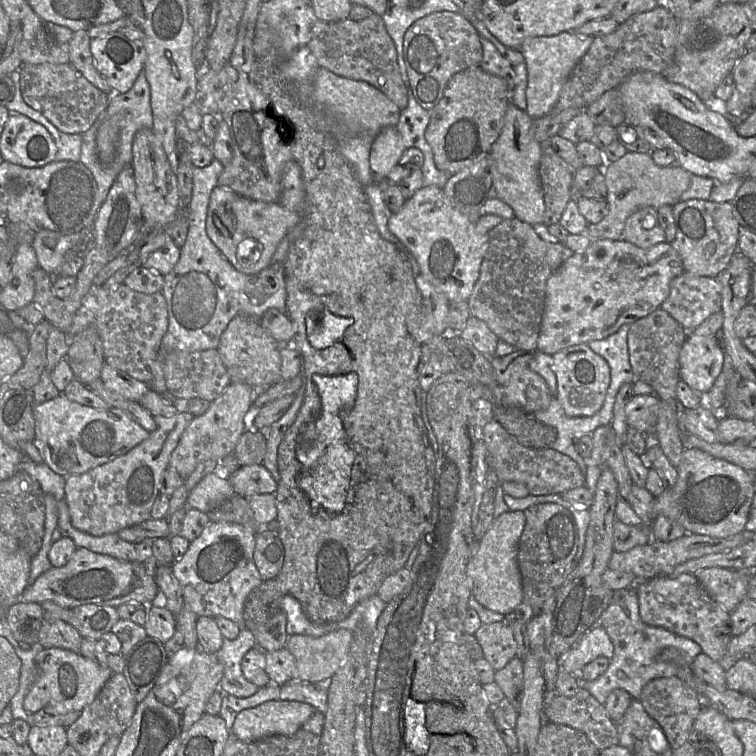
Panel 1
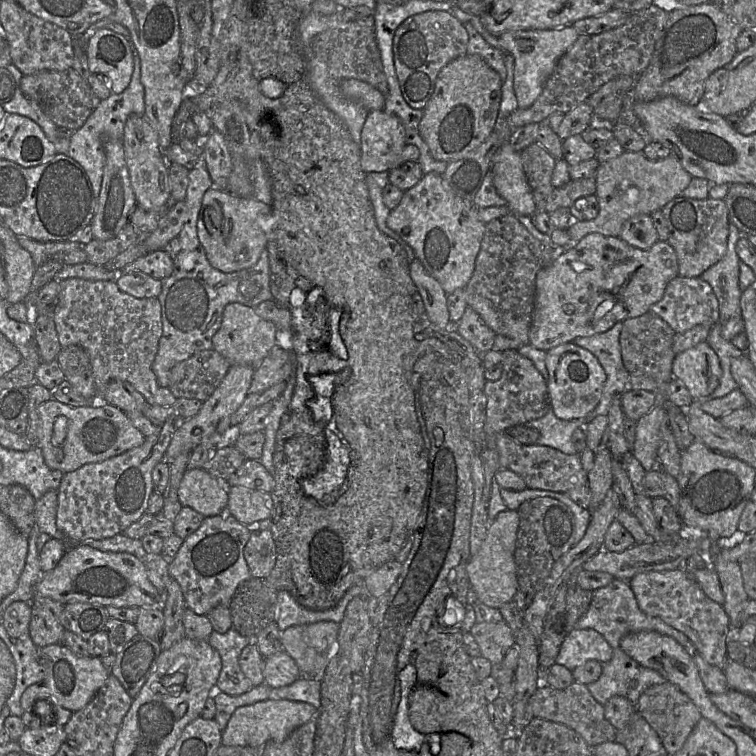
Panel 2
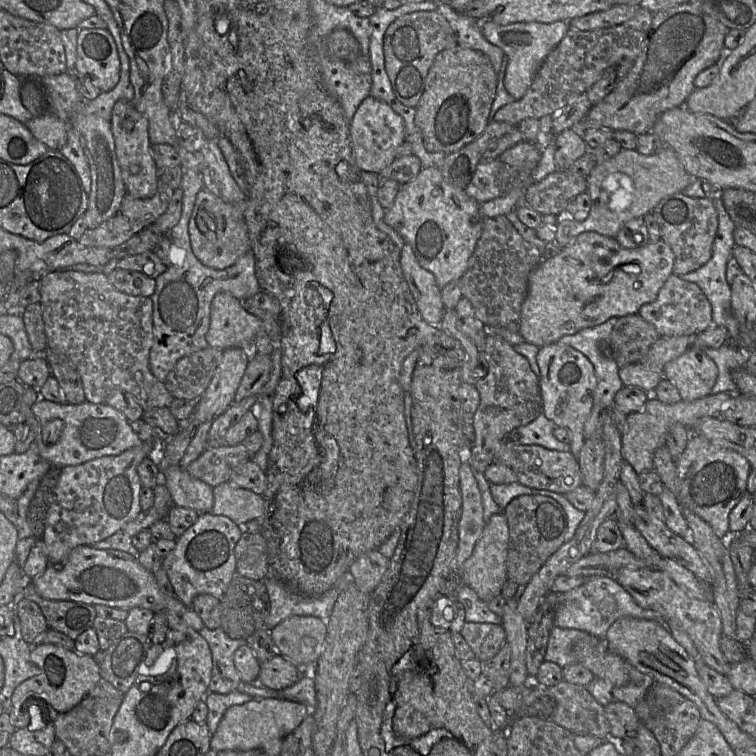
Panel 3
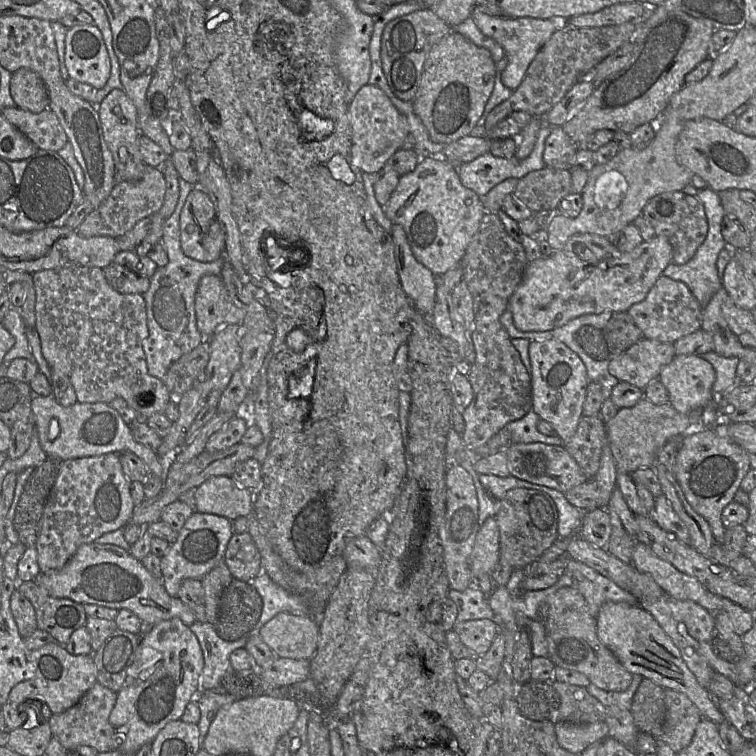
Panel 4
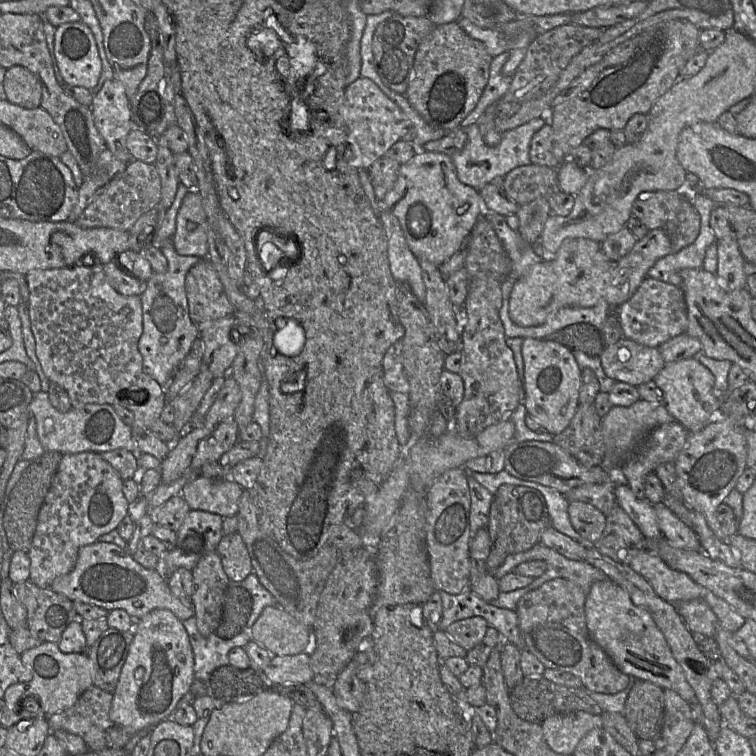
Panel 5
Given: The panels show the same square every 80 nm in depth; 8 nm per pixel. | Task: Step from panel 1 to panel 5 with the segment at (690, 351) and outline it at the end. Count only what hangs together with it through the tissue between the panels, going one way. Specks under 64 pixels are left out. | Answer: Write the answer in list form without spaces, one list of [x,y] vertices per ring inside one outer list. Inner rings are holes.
[[[695,357],[666,364],[653,380],[663,393],[662,404],[689,432],[703,428],[719,415],[720,395],[714,390],[715,377]]]

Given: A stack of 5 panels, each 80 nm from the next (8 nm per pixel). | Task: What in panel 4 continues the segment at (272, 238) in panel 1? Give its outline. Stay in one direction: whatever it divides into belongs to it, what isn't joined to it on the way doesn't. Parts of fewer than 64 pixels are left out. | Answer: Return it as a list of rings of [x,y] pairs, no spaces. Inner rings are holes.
[[[195,186],[180,214],[181,248],[187,257],[213,262],[225,257],[225,233],[209,196]]]

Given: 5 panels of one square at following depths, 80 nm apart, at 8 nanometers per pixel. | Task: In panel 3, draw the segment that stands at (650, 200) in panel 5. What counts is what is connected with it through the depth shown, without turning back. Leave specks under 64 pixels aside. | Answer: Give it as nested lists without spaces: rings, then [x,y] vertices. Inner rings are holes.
[[[677,192],[663,198],[651,213],[659,226],[661,239],[674,252],[674,274],[687,274],[709,261],[718,231],[717,210],[711,198],[693,198]]]

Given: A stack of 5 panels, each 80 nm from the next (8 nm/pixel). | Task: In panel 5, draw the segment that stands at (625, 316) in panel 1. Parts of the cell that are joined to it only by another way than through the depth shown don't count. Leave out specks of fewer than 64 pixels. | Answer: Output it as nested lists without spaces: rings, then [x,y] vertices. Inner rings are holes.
[[[662,229],[649,230],[619,260],[608,258],[600,242],[587,238],[566,239],[551,260],[542,260],[516,281],[509,297],[509,316],[518,326],[542,325],[547,318],[564,307],[588,308],[599,302],[618,307],[629,300],[647,278],[648,270],[672,252],[668,235]]]

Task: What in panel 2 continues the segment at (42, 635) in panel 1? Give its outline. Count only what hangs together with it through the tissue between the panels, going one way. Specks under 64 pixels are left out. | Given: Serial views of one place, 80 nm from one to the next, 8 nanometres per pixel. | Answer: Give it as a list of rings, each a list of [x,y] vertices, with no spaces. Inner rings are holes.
[[[32,604],[29,635],[38,648],[61,644],[65,631],[66,629],[48,609]]]

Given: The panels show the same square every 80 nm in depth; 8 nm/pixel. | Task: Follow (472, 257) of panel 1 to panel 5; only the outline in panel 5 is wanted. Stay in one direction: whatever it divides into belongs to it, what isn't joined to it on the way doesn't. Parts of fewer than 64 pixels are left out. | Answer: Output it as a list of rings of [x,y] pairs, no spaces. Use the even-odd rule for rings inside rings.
[[[434,151],[416,152],[407,163],[400,165],[398,179],[385,196],[383,207],[399,220],[412,253],[437,267],[459,251],[480,215],[493,212],[483,206],[476,189],[458,179],[452,158]]]

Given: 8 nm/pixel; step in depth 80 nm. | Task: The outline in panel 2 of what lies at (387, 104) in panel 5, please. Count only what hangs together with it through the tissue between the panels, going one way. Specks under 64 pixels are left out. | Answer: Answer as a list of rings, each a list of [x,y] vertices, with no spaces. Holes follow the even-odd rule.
[[[385,110],[369,111],[361,132],[360,159],[366,173],[388,172],[400,164],[405,130],[400,118]]]

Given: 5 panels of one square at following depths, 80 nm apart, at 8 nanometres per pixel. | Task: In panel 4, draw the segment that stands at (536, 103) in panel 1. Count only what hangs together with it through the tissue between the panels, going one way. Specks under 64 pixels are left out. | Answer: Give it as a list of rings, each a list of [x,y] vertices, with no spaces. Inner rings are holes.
[[[473,10],[471,12],[471,17],[484,35],[492,38],[505,49],[509,63],[503,70],[501,77],[503,84],[511,90],[515,90],[519,87],[525,77],[529,65],[537,55],[540,48],[558,29],[558,23],[566,19],[551,18],[543,20],[531,17],[493,17]]]

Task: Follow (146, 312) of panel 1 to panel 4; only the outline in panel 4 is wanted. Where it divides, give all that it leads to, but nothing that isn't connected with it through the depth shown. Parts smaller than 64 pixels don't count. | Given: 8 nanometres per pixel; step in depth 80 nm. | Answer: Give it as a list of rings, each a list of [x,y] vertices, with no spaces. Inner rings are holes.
[[[64,267],[50,270],[43,270],[32,274],[32,280],[36,291],[36,330],[40,337],[42,354],[48,365],[54,371],[66,375],[80,403],[109,403],[117,397],[125,399],[128,405],[137,412],[136,421],[146,421],[154,413],[163,413],[168,403],[175,397],[168,391],[164,382],[151,376],[147,370],[146,358],[143,351],[143,341],[149,332],[147,327],[146,304],[141,294],[121,294],[114,290],[108,283],[101,268],[96,267]]]

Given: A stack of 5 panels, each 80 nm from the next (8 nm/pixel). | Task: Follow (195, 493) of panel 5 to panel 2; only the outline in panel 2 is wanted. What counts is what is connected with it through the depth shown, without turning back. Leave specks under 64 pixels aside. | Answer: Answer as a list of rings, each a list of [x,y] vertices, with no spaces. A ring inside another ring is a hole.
[[[229,486],[226,514],[246,526],[254,526],[272,515],[272,498],[268,492]]]

